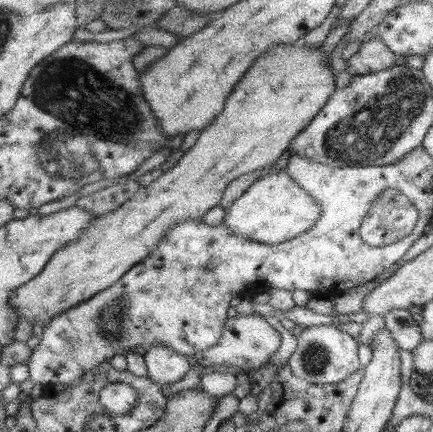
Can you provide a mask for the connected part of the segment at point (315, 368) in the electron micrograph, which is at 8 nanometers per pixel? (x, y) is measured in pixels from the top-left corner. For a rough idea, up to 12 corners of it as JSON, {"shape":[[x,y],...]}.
{"shape":[[334,325],[303,330],[289,364],[311,383],[364,367],[361,342]]}

